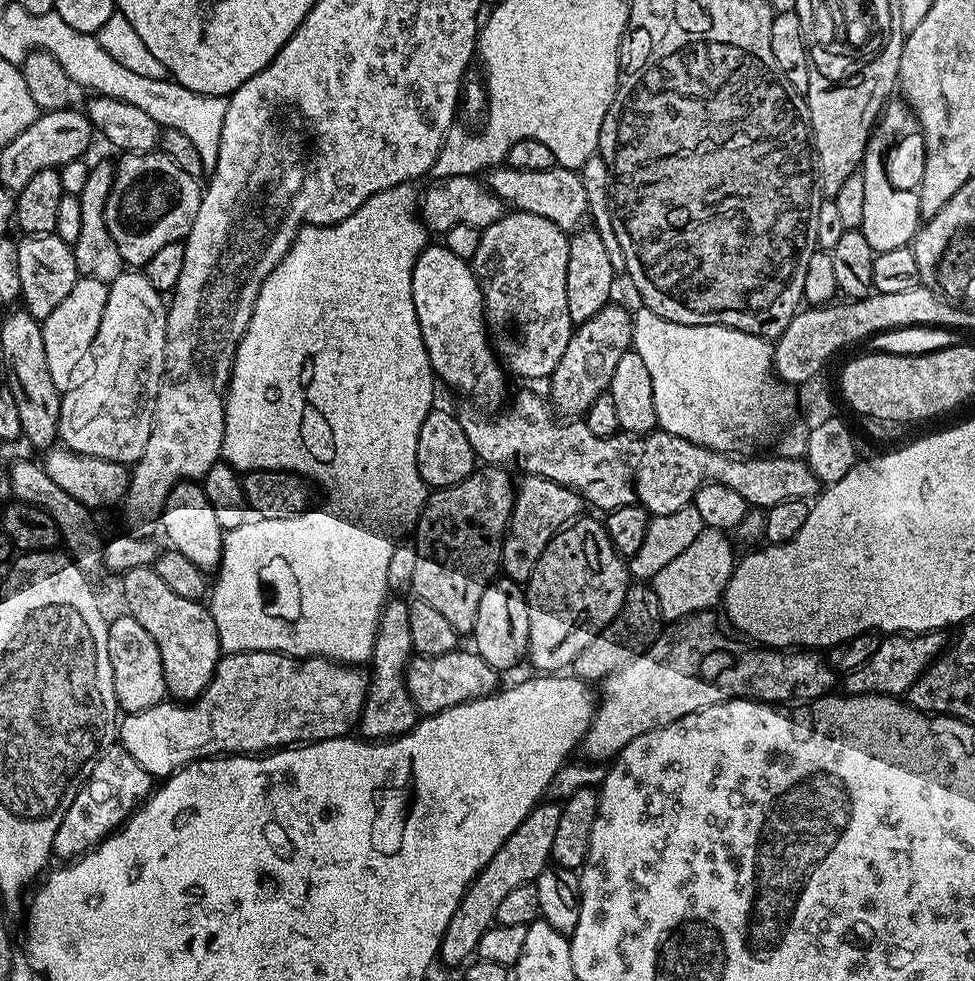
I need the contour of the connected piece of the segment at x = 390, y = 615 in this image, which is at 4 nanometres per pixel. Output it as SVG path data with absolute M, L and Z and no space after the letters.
M389 598L384 602L370 661L368 693L364 699L364 709L360 712L358 725L359 735L365 740L379 742L405 736L418 719L418 709L412 701L406 679L408 661L414 655L410 642L408 605L409 601L404 598Z

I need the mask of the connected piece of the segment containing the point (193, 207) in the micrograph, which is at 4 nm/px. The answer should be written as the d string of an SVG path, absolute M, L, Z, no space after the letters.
M160 150L124 152L120 158L114 164L116 177L110 198L106 198L106 230L110 230L110 238L114 238L114 246L118 246L118 254L122 254L125 265L142 266L150 262L150 258L154 258L162 246L179 244L187 237L194 226L194 218L198 218L202 184Z

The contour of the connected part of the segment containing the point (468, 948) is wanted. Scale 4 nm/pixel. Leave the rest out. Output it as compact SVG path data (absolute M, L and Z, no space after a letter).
M548 803L537 804L530 814L526 814L526 818L522 818L518 830L514 830L514 834L510 834L510 838L498 846L498 854L494 854L494 858L490 858L490 862L486 862L484 869L472 880L458 910L454 910L454 918L450 918L450 926L446 926L446 934L442 934L439 963L441 960L444 964L463 965L471 961L476 956L478 942L482 942L482 934L496 924L498 906L506 899L506 894L511 894L517 886L535 882L538 874L549 867L562 810L559 803Z

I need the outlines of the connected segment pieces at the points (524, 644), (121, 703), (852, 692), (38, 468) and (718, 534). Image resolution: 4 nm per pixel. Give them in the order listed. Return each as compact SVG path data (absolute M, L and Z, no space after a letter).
M507 578L493 580L482 594L482 602L478 602L478 618L474 618L470 633L470 639L476 643L473 644L474 651L491 668L512 668L519 660L523 661L527 657L529 638L530 610L525 589Z
M121 614L108 625L110 666L114 670L114 694L121 713L150 710L150 706L165 703L168 696L166 674L162 674L162 654L150 634L134 617Z
M918 632L915 634L888 634L881 639L878 650L862 662L852 672L843 673L843 691L850 696L894 696L903 697L912 689L914 682L923 672L936 662L937 656L944 651L946 640L945 633L938 632Z
M16 460L12 464L12 469L6 472L6 478L12 483L13 497L19 503L33 504L36 508L40 508L44 512L50 514L50 518L54 518L54 522L60 531L60 538L63 547L70 553L74 563L76 563L85 576L95 577L96 571L101 571L104 554L102 551L102 535L96 529L96 524L91 520L90 509L72 498L70 494L66 494L61 486L58 486L53 479L48 476L44 469L43 463L32 460Z
M704 527L702 534L694 538L694 543L683 554L678 554L678 558L652 576L650 583L654 594L658 594L660 615L665 621L685 620L696 612L715 609L715 604L717 607L721 603L738 559L738 552L732 549L732 538L722 530Z

